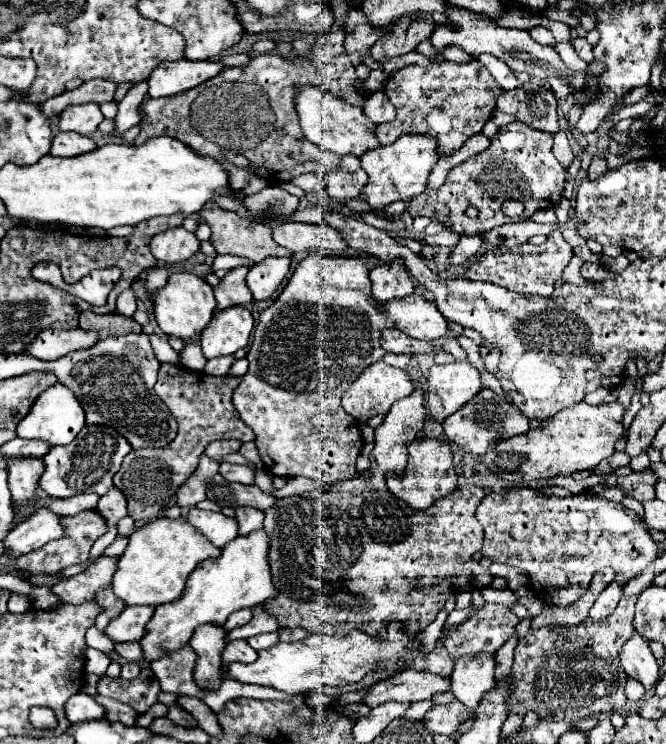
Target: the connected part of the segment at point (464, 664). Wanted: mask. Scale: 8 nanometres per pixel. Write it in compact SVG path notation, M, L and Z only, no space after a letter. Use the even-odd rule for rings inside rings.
M479 653L479 657L463 655L455 661L451 673L451 693L467 707L477 707L481 695L495 685L495 657Z

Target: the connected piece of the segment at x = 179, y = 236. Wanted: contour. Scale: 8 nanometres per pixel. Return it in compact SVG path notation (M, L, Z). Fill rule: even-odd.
M183 227L169 229L151 239L151 253L161 263L181 263L199 251L199 239Z

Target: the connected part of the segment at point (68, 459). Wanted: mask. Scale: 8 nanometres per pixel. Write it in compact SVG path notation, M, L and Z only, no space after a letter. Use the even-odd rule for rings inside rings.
M85 425L71 445L53 447L45 457L45 473L39 487L49 497L73 497L77 493L105 495L113 487L113 475L119 471L123 457L129 453L129 443L115 429L105 425Z

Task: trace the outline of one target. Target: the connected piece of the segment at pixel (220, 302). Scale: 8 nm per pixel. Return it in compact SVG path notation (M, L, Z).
M235 267L231 269L215 287L215 301L217 309L227 309L233 305L249 305L253 301L251 291L245 283L247 267Z

